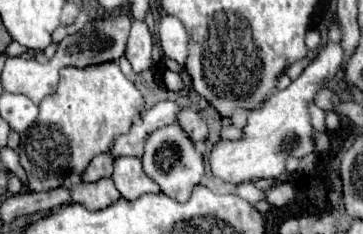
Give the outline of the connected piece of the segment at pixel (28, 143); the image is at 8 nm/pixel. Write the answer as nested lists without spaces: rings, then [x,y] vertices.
[[[106,62],[102,66],[88,66],[88,68],[62,68],[60,70],[60,84],[52,96],[46,96],[40,102],[40,114],[36,124],[26,132],[26,138],[20,142],[20,164],[26,170],[28,188],[34,192],[58,188],[58,180],[64,180],[68,174],[82,174],[90,160],[96,154],[102,154],[112,148],[116,136],[122,136],[130,130],[132,120],[144,108],[144,98],[140,90],[120,72],[118,62]]]

